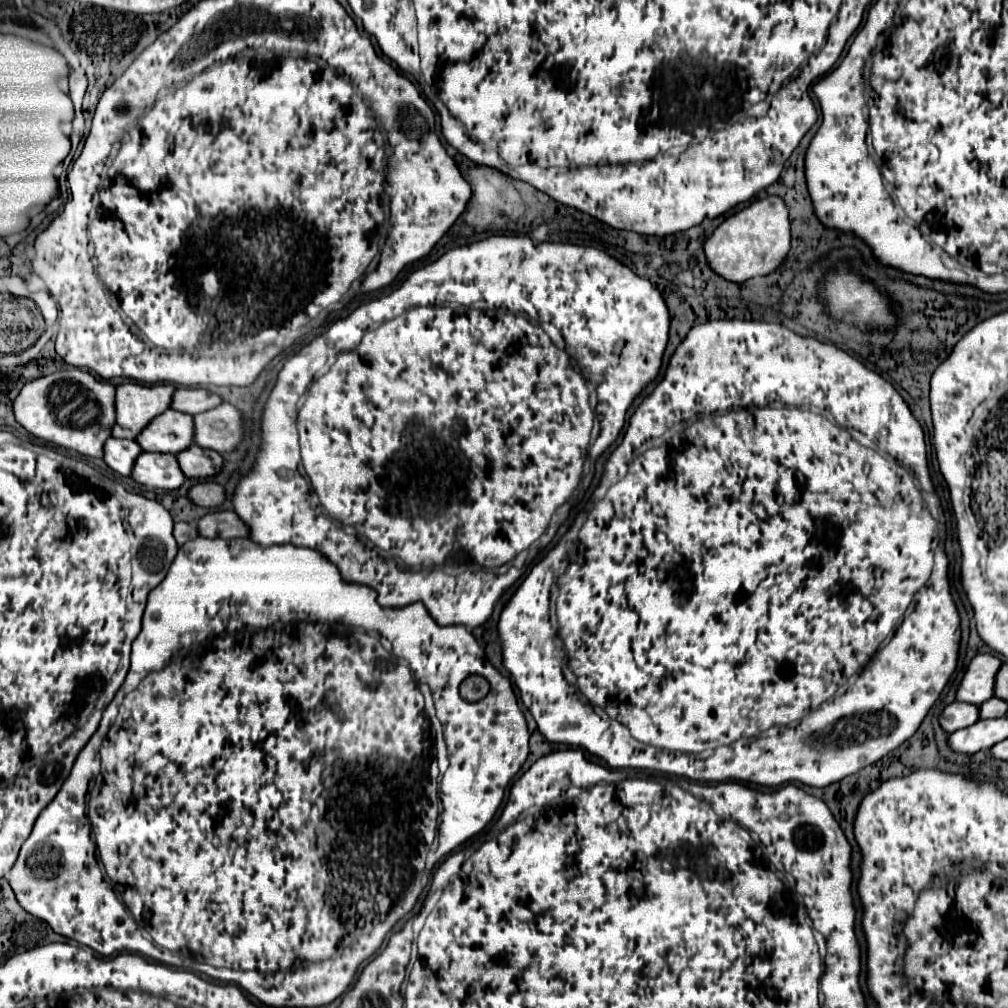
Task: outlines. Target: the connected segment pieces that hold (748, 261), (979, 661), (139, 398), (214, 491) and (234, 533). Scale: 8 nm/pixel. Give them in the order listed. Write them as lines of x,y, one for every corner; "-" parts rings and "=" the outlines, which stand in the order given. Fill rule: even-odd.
767,195
727,217
705,241
705,255
715,273
729,281
741,283
757,275
769,275
777,269
789,251
789,241
791,233
787,205
779,195
=
975,655
971,659
971,665
967,667
959,687
955,701
965,701
979,705
987,699
993,697
993,683
995,683
995,673
999,671
1001,661
993,655
=
121,383
115,387
115,425
113,437
135,439
139,431
159,413
169,409
175,387
157,383
=
201,481
189,489
187,497
191,499
191,503
195,503
199,507
217,507
223,503
225,491
221,485
213,483
213,481
=
211,511
203,515
197,523
199,535
209,539
235,539
235,537
247,537
247,527
241,523
241,519
233,511

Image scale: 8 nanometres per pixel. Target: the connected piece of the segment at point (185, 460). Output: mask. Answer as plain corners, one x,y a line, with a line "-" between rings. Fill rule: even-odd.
191,445
185,451
179,451
175,457
179,461
181,471
189,479
205,479
205,477
211,477
223,465
223,459
221,459
219,453
215,453
211,449
203,449
199,445

